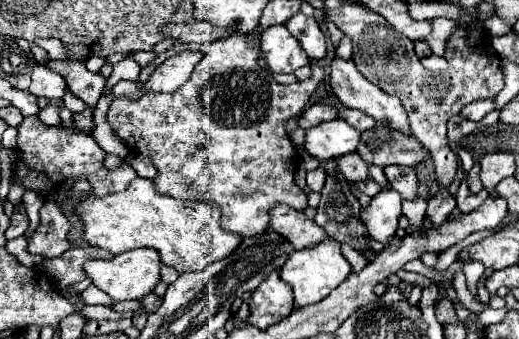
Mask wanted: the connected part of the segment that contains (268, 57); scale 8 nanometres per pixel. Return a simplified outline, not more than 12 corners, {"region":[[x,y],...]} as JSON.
{"region":[[285,26],[261,34],[261,52],[275,74],[309,64]]}

